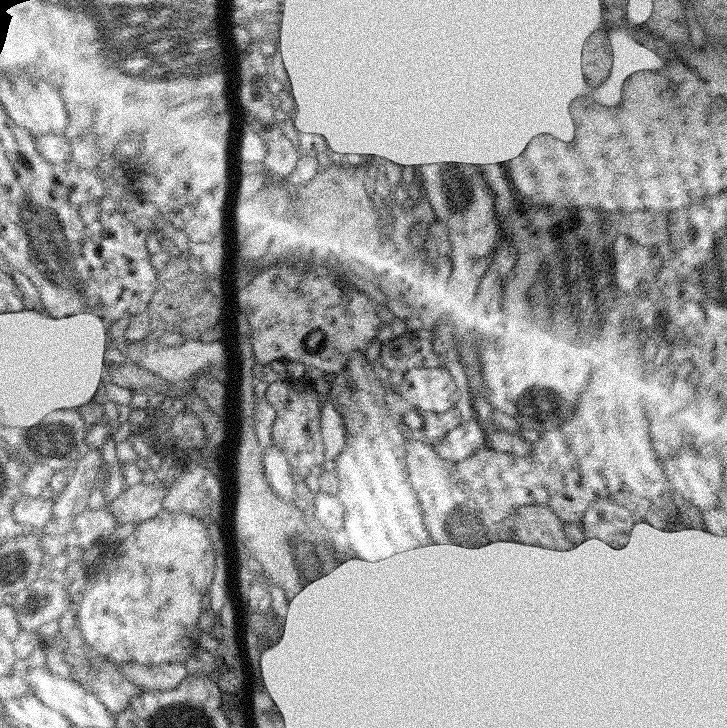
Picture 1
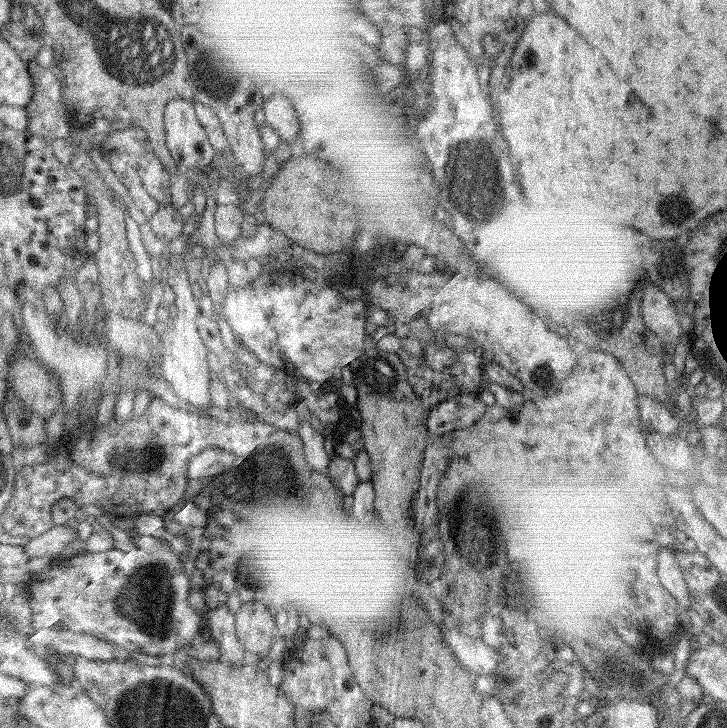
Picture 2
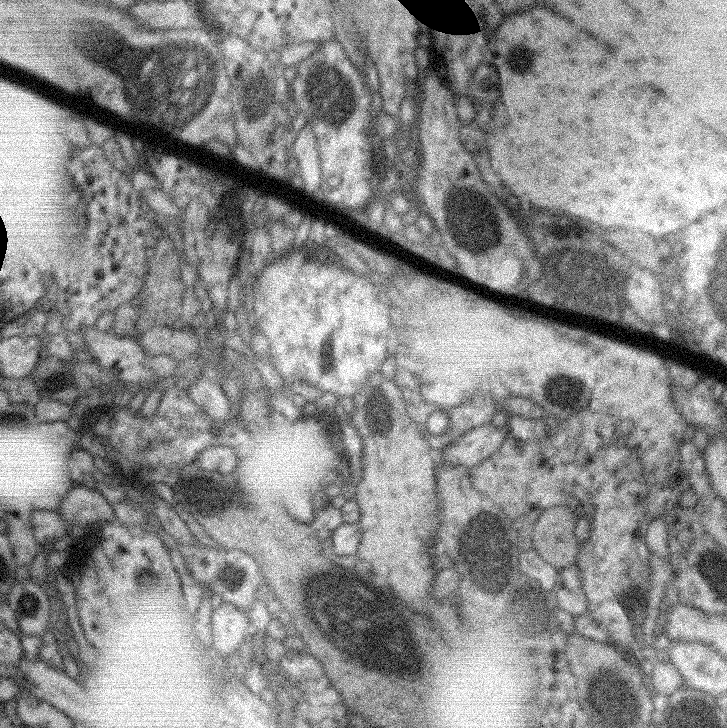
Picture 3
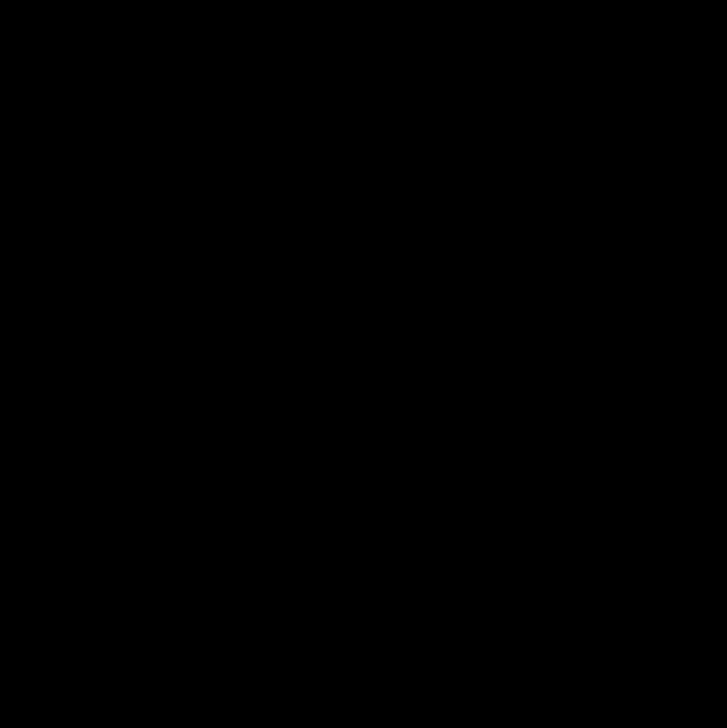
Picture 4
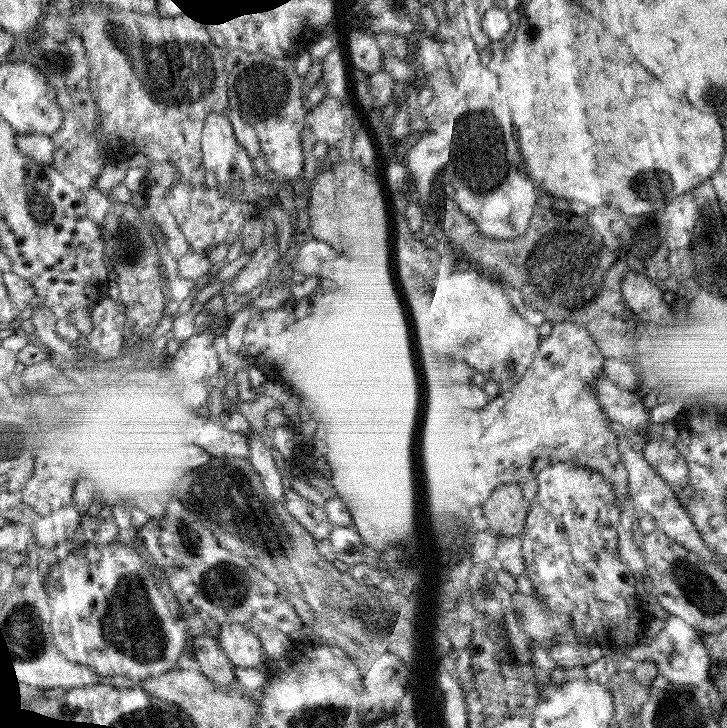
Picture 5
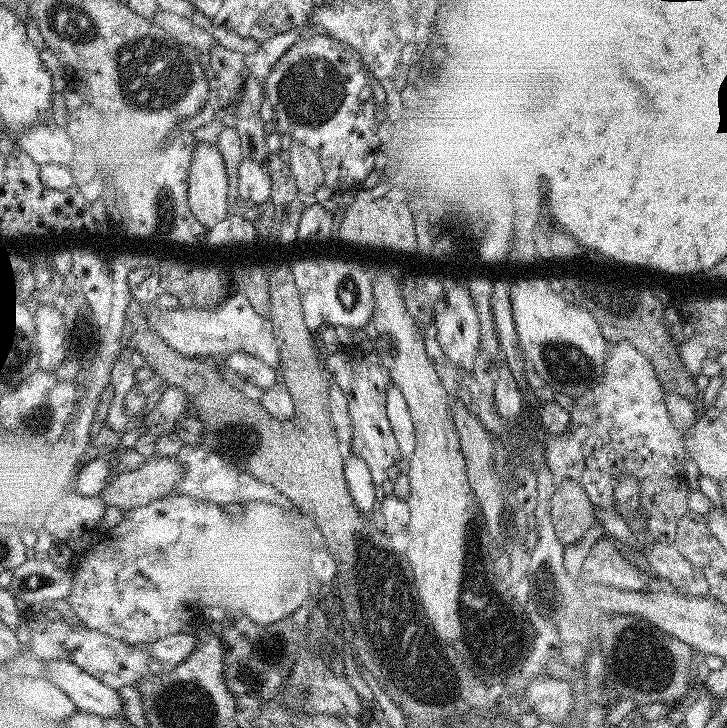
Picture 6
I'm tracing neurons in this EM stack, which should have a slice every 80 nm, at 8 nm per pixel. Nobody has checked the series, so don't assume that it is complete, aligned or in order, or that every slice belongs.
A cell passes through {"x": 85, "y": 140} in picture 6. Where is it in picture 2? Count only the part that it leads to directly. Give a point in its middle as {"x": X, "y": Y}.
{"x": 48, "y": 120}

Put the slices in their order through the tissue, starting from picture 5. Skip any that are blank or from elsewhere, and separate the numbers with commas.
5, 2, 3, 1, 6

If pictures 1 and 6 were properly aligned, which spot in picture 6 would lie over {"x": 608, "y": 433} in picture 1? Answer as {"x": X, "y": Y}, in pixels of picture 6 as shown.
{"x": 620, "y": 396}

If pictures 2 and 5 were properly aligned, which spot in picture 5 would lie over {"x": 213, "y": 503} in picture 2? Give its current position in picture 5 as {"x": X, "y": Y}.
{"x": 179, "y": 508}

